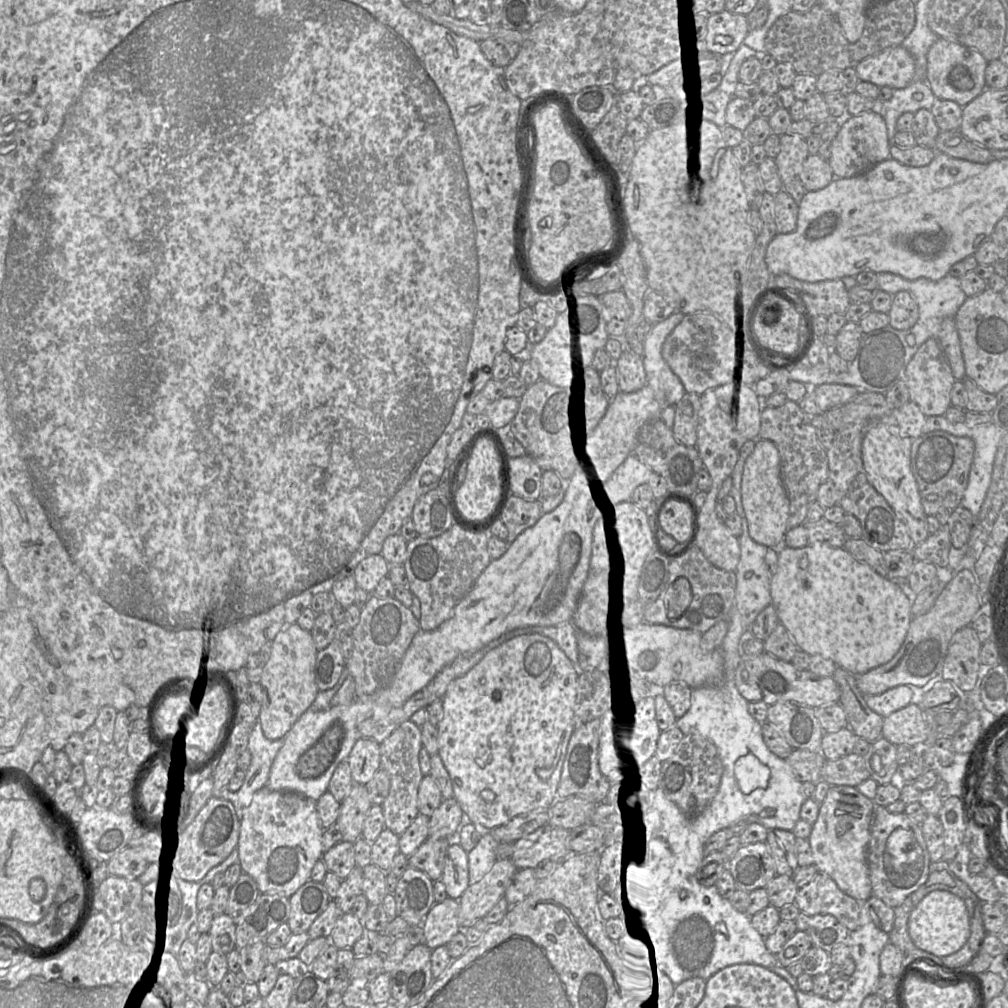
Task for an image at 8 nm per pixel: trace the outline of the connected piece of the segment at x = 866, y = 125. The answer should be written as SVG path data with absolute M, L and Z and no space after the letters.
M867 112L856 116L846 116L842 127L831 145L829 164L835 178L850 178L863 174L877 164L890 158L891 141L883 116Z

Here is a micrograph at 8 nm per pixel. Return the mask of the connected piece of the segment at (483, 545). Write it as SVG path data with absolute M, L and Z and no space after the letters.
M457 525L437 537L422 537L407 542L407 551L403 563L408 588L420 602L420 630L430 631L439 627L451 615L456 604L469 592L476 579L492 561L487 550L488 533L475 534L465 531Z

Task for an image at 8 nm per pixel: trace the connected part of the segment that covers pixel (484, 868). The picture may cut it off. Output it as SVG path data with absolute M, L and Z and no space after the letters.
M483 831L477 845L468 852L469 883L471 885L481 880L496 862L498 844L491 831Z

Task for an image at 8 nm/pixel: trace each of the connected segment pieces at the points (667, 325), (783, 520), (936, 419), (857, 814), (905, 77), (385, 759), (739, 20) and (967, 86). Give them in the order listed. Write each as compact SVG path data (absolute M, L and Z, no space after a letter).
M674 312L666 320L652 326L643 341L643 365L647 385L655 392L661 409L675 406L686 394L678 376L671 370L662 356L662 346L667 336L683 320L684 314Z
M758 439L753 452L747 457L741 480L741 499L750 537L769 548L784 547L784 538L789 530L789 499L780 475L780 456L777 446L769 440Z
M944 415L929 416L926 418L922 433L929 433L932 431L944 431L959 437L969 437L974 441L974 459L969 474L968 484L960 505L976 516L982 508L987 491L990 487L995 456L1004 432L1000 428L995 428L993 424L987 427L985 425L967 425L960 422L952 423L947 420Z
M847 785L832 786L823 802L820 803L818 818L813 824L808 838L813 853L814 865L818 871L829 875L840 890L858 901L865 901L872 895L867 862L867 847L870 840L875 806L873 800L860 793L856 787Z
M901 45L864 59L855 70L861 81L897 90L913 82L915 60Z
M409 719L400 724L379 746L381 768L390 779L389 794L381 804L384 824L386 829L400 836L419 814L418 789L424 777L419 760L423 748L421 726Z
M723 11L714 14L713 35L715 38L713 52L717 54L734 54L750 31L747 16Z
M939 37L927 53L925 81L936 98L951 100L964 107L985 89L987 64L988 61L977 50Z

